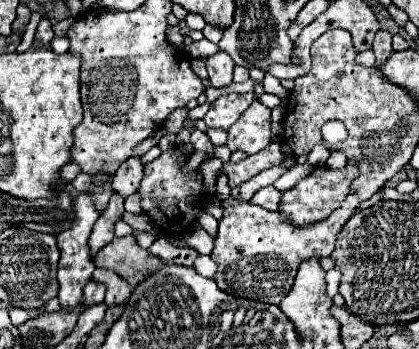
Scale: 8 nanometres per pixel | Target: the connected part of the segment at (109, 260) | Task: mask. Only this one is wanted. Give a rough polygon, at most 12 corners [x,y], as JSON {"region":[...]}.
{"region":[[134,235],[114,237],[94,255],[130,285],[158,269],[162,259],[142,249]]}

